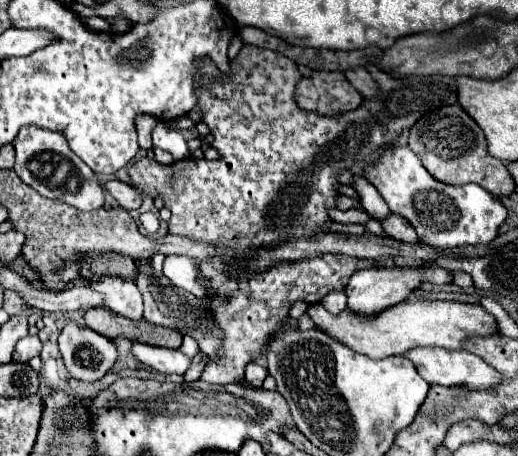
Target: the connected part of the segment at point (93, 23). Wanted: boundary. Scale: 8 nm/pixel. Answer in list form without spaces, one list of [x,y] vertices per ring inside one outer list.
[[[94,16],[94,18],[82,18],[82,22],[84,22],[90,30],[96,30],[96,32],[108,32],[108,30],[110,30],[108,20],[98,18],[98,16]]]

